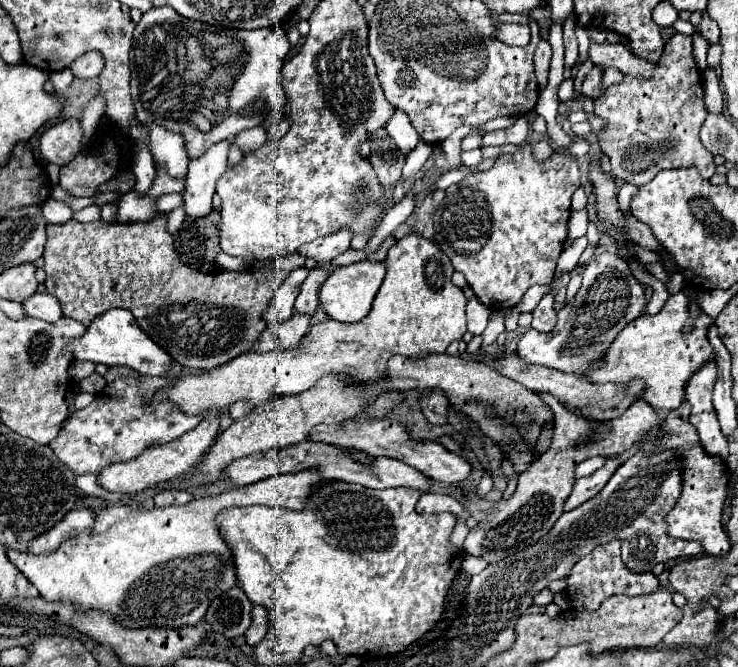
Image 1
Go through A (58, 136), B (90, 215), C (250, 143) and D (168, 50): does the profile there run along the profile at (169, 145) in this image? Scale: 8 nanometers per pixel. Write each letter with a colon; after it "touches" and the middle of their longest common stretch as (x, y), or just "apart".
A: apart
B: apart
C: apart
D: touches (174, 132)

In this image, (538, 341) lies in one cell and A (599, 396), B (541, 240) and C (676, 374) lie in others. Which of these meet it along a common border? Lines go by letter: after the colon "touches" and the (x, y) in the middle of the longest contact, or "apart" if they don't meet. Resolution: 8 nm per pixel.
A: touches (546, 366)
B: apart
C: touches (612, 343)

